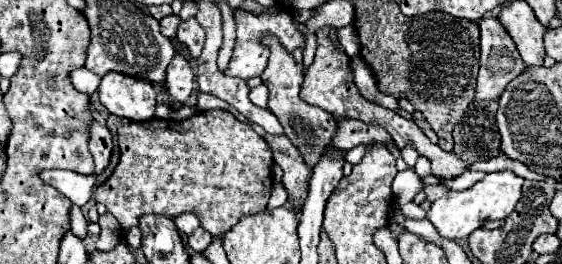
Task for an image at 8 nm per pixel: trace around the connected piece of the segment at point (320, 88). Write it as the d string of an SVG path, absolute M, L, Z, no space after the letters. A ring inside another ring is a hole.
M320 28L316 32L316 40L318 40L318 48L316 48L316 56L314 56L314 62L310 68L306 68L306 74L304 74L304 82L302 82L302 88L300 88L300 98L312 106L320 106L324 108L326 112L330 112L334 118L354 118L354 120L362 120L366 124L374 124L374 126L382 126L392 138L394 138L394 144L402 150L406 146L412 146L420 156L426 156L430 162L432 162L432 176L436 176L438 180L450 180L450 178L456 178L460 176L462 172L466 172L470 168L468 162L460 160L454 152L444 152L438 144L432 144L424 132L412 122L412 120L406 120L402 116L398 116L394 110L388 110L388 108L382 108L382 106L376 106L374 102L368 102L364 100L360 94L358 94L358 88L354 86L352 82L352 72L348 68L348 56L344 52L340 52L332 40L330 40L330 34L328 34L328 28Z

